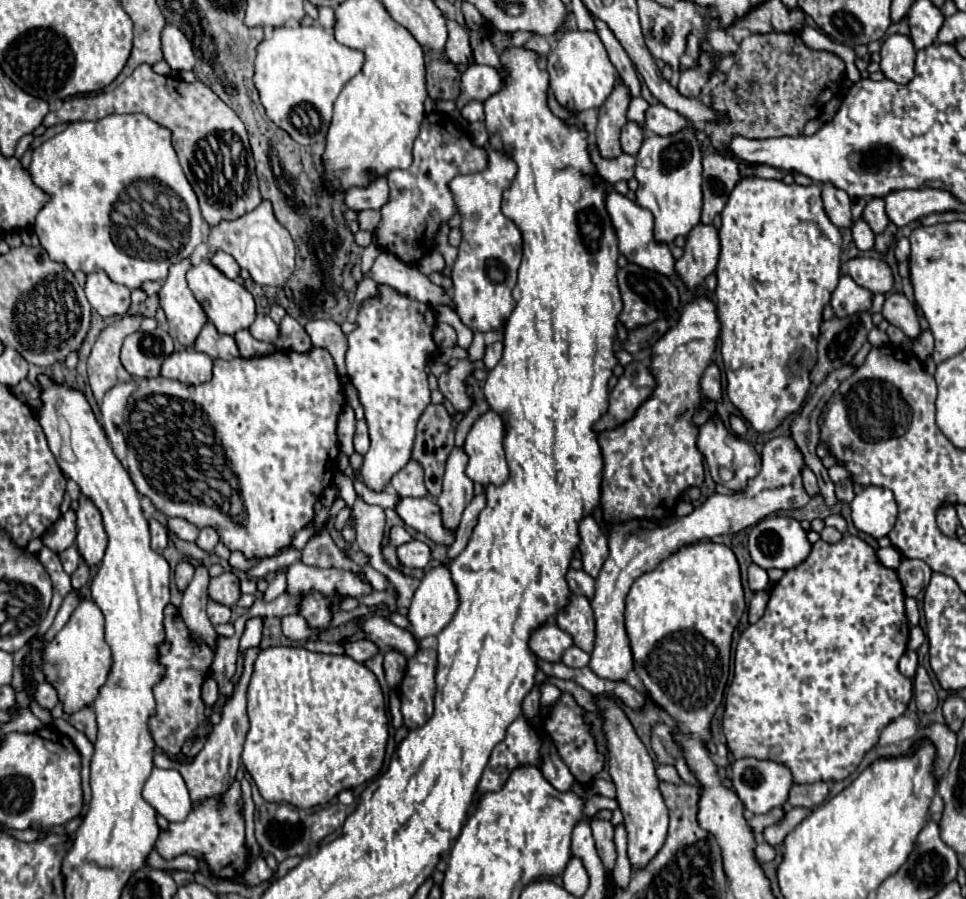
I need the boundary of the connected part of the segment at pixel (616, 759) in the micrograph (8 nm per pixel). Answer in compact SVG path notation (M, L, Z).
M597 700L601 706L601 714L605 718L605 734L609 738L609 774L617 786L617 802L625 818L625 830L627 830L627 856L635 870L645 868L651 858L661 850L667 826L669 826L669 810L665 806L665 800L659 790L659 778L655 772L655 762L651 760L647 748L637 738L633 726L625 718L623 710L617 702L611 700Z

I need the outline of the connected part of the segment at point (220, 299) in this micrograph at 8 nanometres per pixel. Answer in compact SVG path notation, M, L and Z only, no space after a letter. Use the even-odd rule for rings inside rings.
M203 260L197 266L191 266L189 274L187 274L187 284L193 292L193 296L197 298L197 302L203 306L207 318L215 324L219 334L229 334L235 336L239 330L247 330L253 322L255 322L255 300L253 296L235 280L225 278L211 262Z

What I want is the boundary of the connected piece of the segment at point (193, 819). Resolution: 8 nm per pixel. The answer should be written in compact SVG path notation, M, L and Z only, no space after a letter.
M235 782L219 800L205 800L201 804L195 804L191 814L183 822L169 824L167 832L161 832L155 850L165 858L173 860L179 854L191 854L195 858L205 858L211 872L223 880L233 880L237 876L243 876L247 870L247 846L245 846L245 822L239 814L243 802L241 802L241 788L239 782Z

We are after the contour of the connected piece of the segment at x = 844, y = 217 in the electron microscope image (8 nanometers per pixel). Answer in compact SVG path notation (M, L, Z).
M823 184L823 206L825 206L829 220L837 228L851 228L853 226L851 198L843 190L839 190L831 184Z

